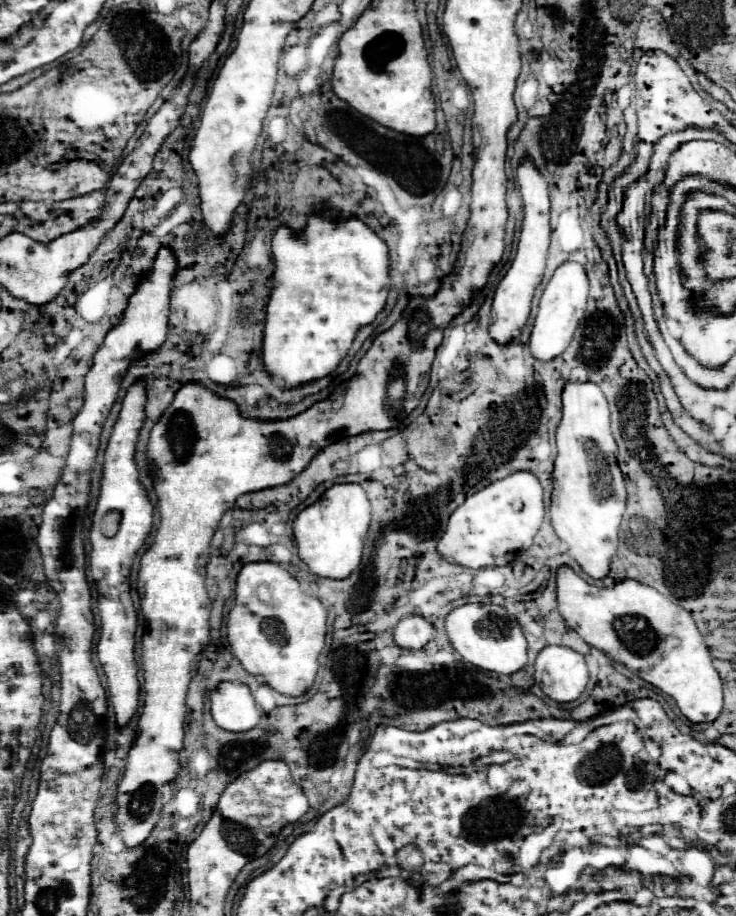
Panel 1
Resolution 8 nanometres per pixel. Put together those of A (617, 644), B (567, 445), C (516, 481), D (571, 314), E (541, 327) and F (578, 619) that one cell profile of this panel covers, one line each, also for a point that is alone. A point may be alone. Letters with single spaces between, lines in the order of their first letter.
A F
B
C
D E

